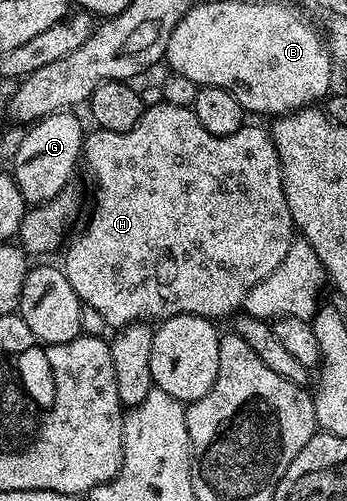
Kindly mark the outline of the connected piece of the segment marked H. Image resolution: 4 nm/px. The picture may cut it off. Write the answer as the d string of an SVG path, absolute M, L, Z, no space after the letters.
M162 102L159 106L148 106L143 111L141 120L129 132L109 132L108 130L92 129L84 137L81 147L81 162L91 173L95 181L95 207L91 210L91 219L87 227L72 240L66 243L62 251L63 262L61 269L63 275L73 284L73 292L77 292L79 301L89 308L97 308L101 316L105 316L108 327L122 328L130 322L142 322L144 320L162 320L172 318L178 314L196 314L202 318L220 320L228 314L234 315L240 309L245 296L265 276L285 260L285 252L289 252L292 242L296 241L297 231L295 222L289 212L289 204L283 187L283 173L279 163L279 153L270 133L259 126L244 124L237 132L229 136L213 136L213 132L205 132L201 128L201 120L197 120L194 109L186 106L171 106L168 102Z

